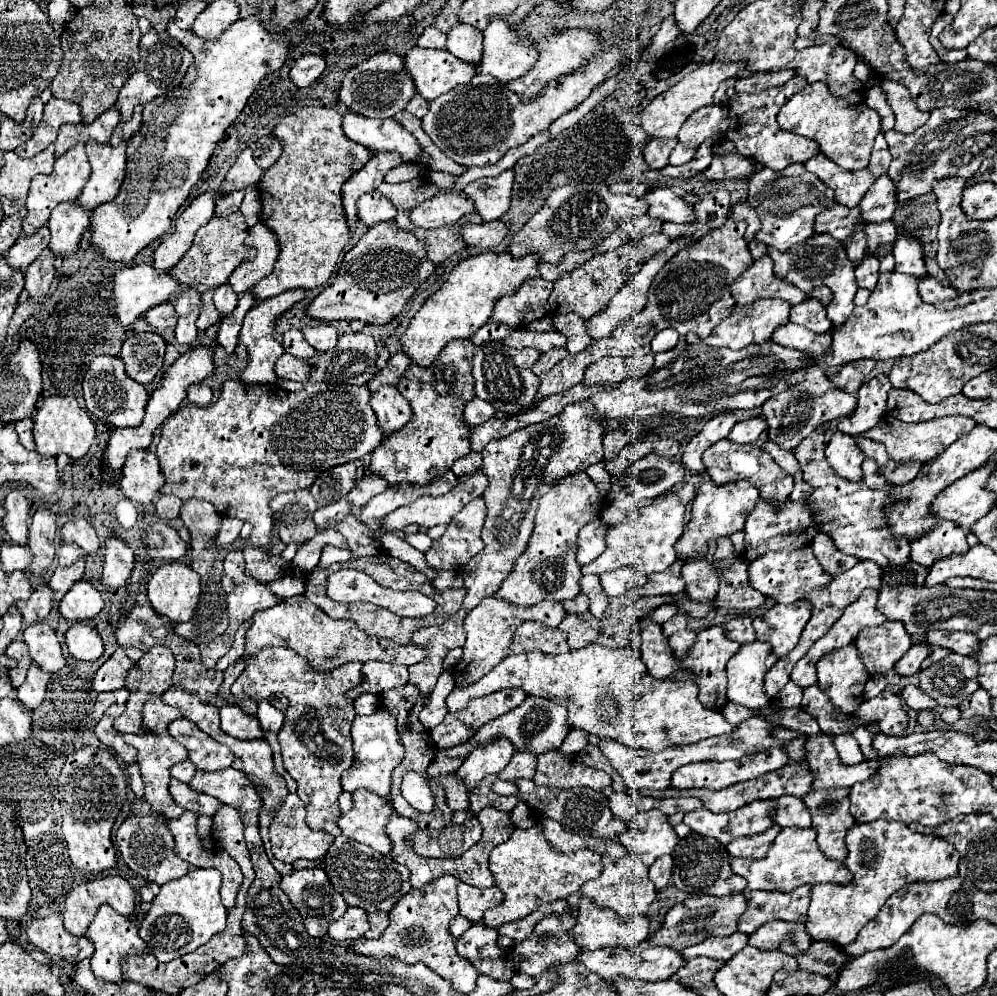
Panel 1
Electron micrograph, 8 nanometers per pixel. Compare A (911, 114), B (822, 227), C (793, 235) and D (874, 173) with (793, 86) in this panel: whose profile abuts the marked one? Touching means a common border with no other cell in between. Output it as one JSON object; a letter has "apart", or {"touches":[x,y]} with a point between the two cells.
{"A":"apart","B":"apart","C":{"touches":[780,169]},"D":{"touches":[811,158]}}

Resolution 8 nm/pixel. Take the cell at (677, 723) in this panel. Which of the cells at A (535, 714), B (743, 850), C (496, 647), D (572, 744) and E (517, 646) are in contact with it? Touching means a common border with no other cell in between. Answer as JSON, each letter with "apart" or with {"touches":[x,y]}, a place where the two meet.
{"A":{"touches":[555,703]},"B":"apart","C":{"touches":[484,675]},"D":{"touches":[580,729]},"E":{"touches":[540,652]}}

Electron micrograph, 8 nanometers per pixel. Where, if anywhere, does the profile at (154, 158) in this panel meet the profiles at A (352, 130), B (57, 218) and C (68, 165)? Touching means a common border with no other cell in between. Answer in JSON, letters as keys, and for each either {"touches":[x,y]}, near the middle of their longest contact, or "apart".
{"A":"apart","B":{"touches":[89,221]},"C":"apart"}

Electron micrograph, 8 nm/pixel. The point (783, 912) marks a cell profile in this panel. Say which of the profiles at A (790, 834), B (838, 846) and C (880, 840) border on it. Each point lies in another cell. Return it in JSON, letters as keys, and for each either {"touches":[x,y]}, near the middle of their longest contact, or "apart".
{"A":{"touches":[779,891]},"B":"apart","C":{"touches":[809,904]}}

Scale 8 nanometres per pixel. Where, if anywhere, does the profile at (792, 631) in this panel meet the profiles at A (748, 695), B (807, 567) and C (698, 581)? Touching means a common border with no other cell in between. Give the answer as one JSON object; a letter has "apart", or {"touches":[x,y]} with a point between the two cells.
{"A":{"touches":[768,644]},"B":{"touches":[789,603]},"C":"apart"}

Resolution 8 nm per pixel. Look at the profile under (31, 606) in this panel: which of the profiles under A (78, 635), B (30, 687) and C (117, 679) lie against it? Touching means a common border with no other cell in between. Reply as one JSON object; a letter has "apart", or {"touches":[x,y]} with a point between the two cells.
{"A":"apart","B":"apart","C":"apart"}

